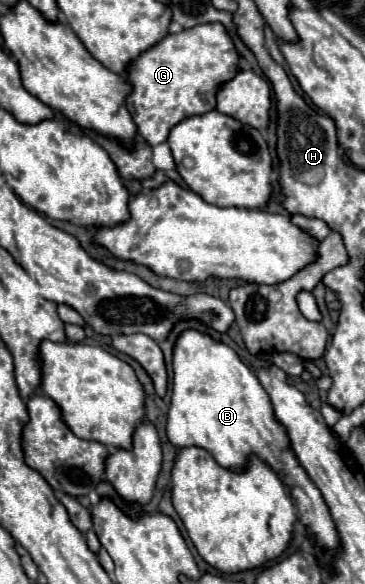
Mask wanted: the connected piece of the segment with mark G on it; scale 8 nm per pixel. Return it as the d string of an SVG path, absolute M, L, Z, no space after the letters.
M221 23L195 25L191 29L169 33L151 49L135 57L125 73L131 93L125 105L141 135L149 145L167 141L173 125L189 115L201 115L215 109L215 93L221 83L237 71L237 51Z

